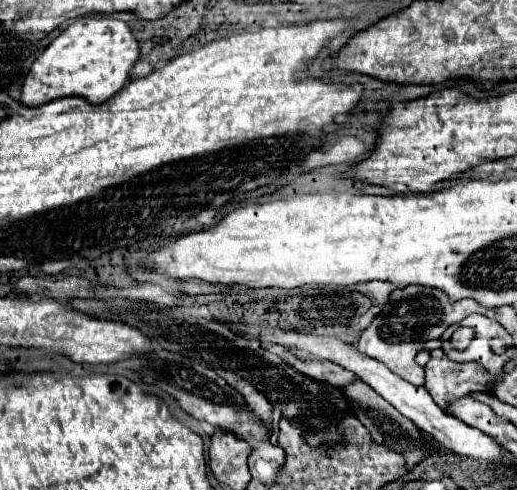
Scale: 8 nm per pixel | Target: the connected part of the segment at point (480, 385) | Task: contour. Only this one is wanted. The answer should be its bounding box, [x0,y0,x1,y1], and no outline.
[425,359,499,411]

